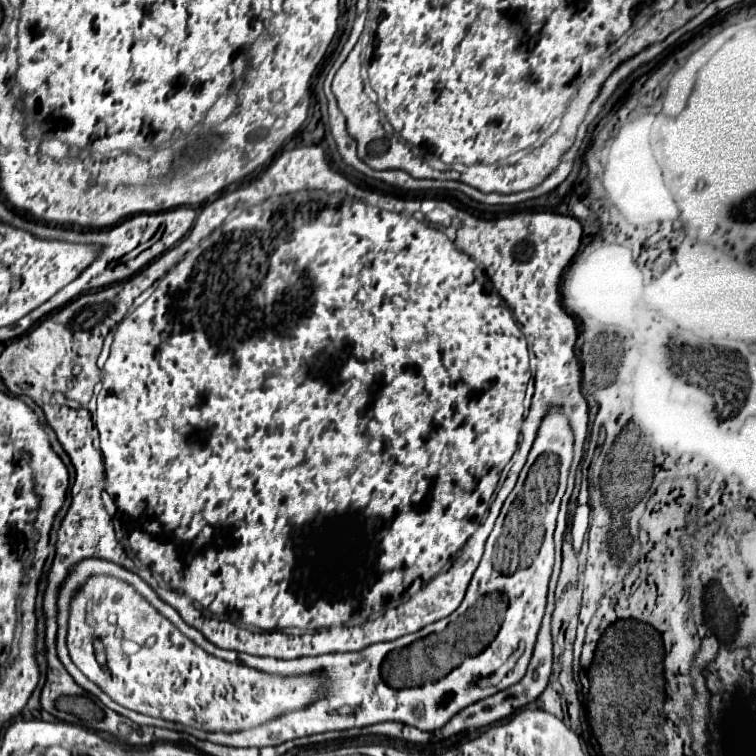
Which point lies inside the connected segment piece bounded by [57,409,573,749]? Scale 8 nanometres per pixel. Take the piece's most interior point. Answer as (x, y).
(399, 680)

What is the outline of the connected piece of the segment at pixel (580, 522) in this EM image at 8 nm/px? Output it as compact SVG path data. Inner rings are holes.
M579 505L571 523L571 539L573 539L573 553L579 555L583 545L583 535L587 533L589 525L589 505Z

